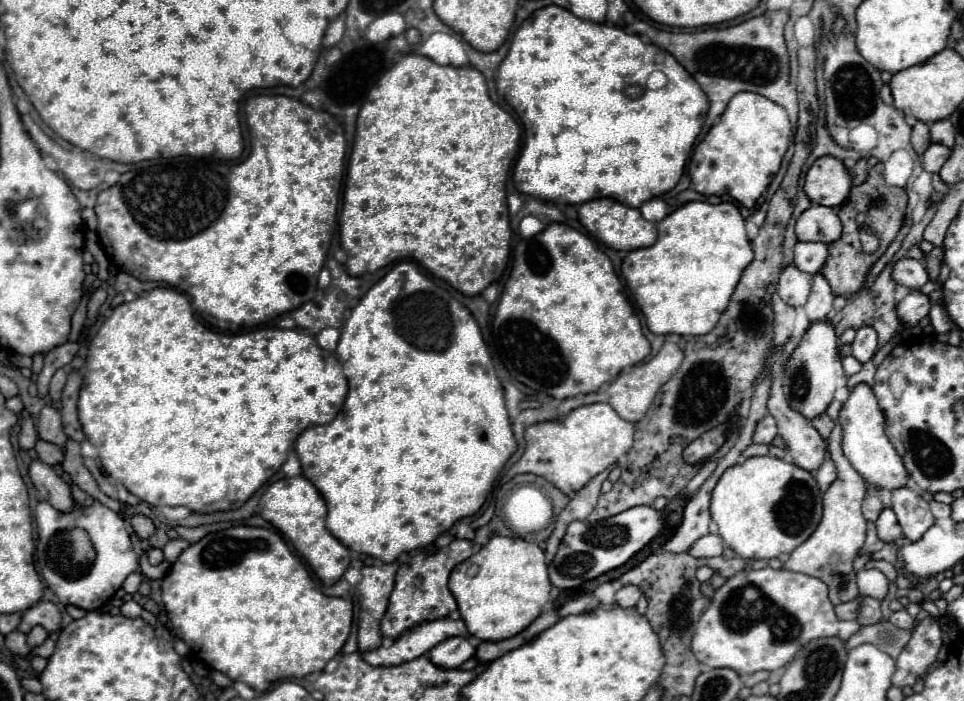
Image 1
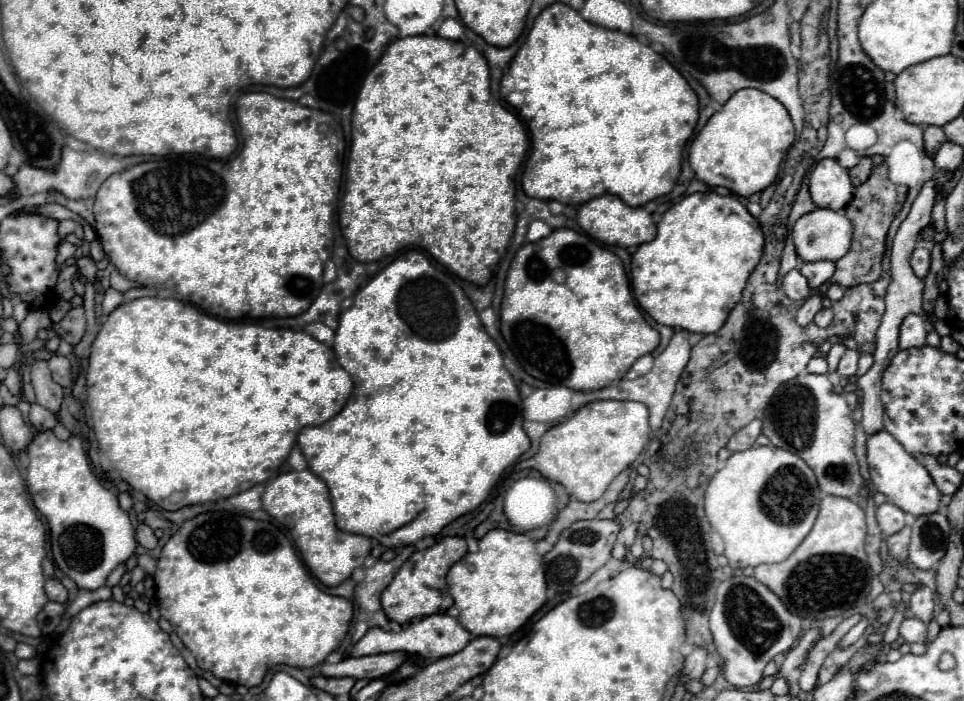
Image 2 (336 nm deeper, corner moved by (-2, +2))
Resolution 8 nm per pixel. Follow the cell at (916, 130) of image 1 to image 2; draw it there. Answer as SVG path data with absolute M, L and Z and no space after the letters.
M930 125L924 129L924 149L926 149L926 155L928 157L934 157L938 147L946 141L946 135L942 131L942 127L936 127L936 125Z

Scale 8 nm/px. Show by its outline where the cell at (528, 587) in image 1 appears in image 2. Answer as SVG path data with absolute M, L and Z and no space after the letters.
M492 529L488 531L482 539L480 539L480 549L476 553L466 553L456 565L452 565L452 569L448 571L446 577L448 592L454 600L454 607L457 610L455 617L476 636L488 636L494 638L502 638L516 633L526 621L546 603L547 601L547 580L546 570L543 563L544 555L549 552L554 545L548 541L541 541L540 551L542 555L538 555L535 541L532 541L528 535L524 533L512 533L512 531L504 531L504 529Z

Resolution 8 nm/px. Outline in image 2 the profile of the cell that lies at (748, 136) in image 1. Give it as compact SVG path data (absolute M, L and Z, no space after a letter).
M740 89L710 117L690 143L688 161L698 181L710 187L726 187L740 197L750 197L764 191L776 179L794 137L794 125L780 101L758 89Z

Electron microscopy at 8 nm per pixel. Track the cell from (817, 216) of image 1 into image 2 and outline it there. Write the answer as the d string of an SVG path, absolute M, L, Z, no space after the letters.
M814 209L796 221L792 237L802 261L838 261L850 249L852 223L832 209Z

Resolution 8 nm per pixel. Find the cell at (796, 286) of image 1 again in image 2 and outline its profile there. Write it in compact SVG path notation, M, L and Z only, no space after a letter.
M792 269L792 271L782 279L782 291L784 291L792 301L804 301L804 299L808 299L810 293L812 293L806 277L804 277L798 269Z

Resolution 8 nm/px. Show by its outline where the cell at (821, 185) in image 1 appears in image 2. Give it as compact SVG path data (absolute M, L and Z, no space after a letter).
M822 159L810 173L810 195L818 207L832 209L832 211L844 209L846 203L852 199L852 183L850 183L848 169L840 167L836 159Z

